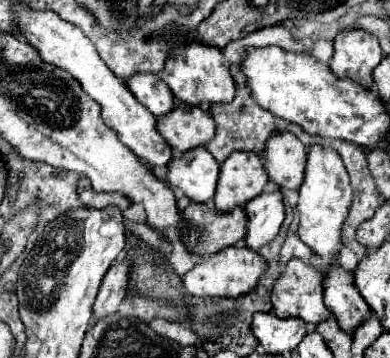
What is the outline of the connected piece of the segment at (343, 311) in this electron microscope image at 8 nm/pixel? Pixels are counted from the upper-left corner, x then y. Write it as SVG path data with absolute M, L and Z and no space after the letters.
M333 264L333 268L329 268L323 290L325 304L343 330L353 330L367 318L369 306L365 304L363 296L359 296L357 286L353 284L353 272L345 270L341 264Z

